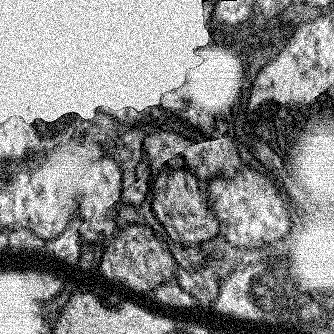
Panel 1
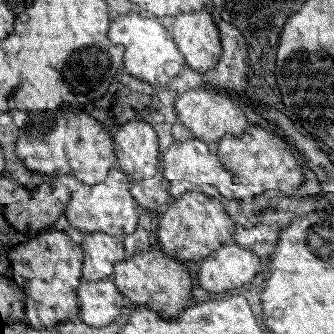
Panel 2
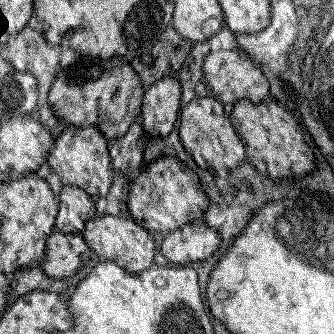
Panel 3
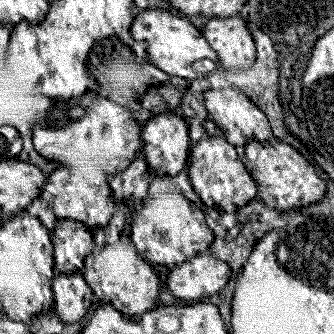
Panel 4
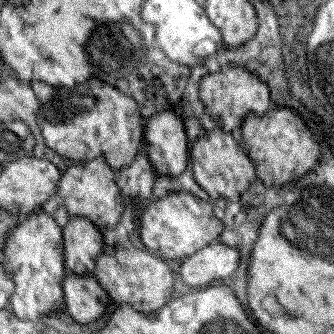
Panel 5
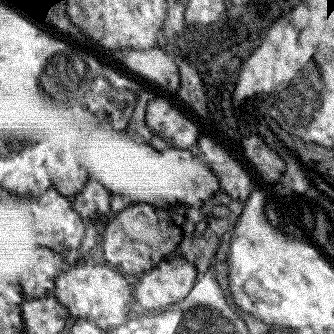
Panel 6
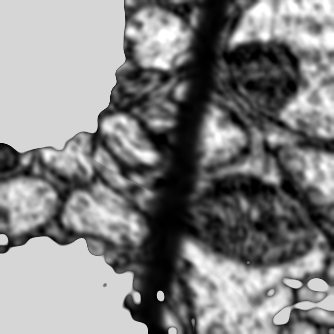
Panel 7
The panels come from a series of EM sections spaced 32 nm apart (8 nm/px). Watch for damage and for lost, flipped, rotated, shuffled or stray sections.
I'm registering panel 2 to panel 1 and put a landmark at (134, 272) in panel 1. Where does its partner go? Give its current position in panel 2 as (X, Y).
(191, 239)

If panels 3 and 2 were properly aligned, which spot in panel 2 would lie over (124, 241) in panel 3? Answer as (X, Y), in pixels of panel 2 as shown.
(156, 279)

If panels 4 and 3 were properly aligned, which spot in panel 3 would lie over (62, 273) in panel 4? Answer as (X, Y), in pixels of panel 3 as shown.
(61, 231)

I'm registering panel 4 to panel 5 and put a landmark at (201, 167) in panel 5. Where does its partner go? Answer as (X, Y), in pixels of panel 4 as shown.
(199, 169)

